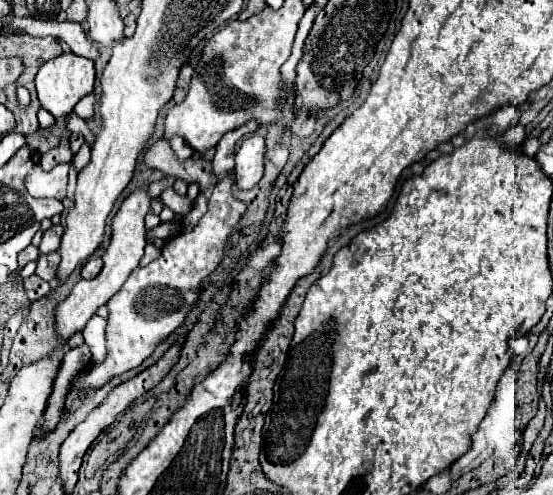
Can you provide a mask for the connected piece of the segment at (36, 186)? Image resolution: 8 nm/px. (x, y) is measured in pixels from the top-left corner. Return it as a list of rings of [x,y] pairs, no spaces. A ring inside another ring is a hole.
[[[59,163],[51,171],[43,171],[41,165],[35,165],[27,175],[27,191],[31,197],[57,197],[63,199],[67,195],[69,164]]]

